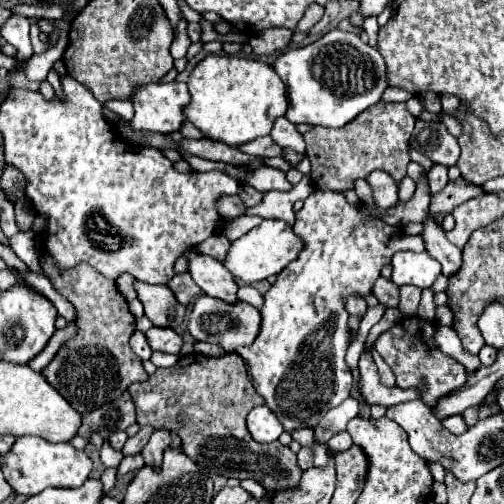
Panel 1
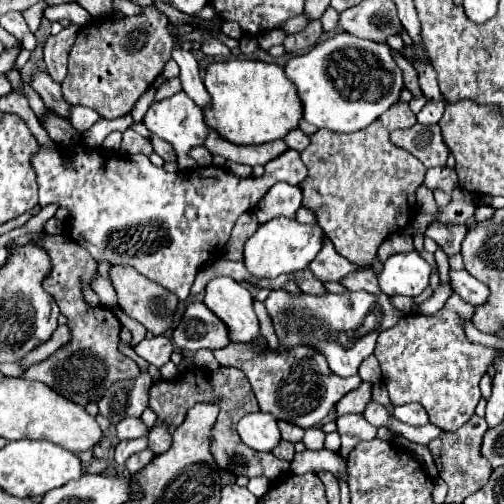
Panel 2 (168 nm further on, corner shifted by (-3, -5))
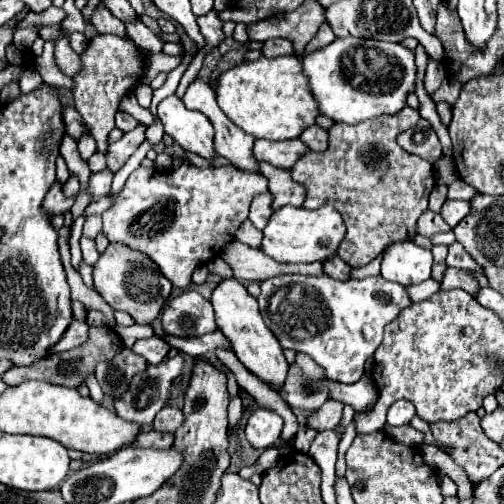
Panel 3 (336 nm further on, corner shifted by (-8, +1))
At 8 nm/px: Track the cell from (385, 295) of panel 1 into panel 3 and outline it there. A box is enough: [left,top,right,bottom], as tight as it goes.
[324,256,350,280]

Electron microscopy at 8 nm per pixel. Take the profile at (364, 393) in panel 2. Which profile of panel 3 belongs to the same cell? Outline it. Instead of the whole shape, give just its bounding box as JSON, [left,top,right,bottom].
[306,400,342,430]

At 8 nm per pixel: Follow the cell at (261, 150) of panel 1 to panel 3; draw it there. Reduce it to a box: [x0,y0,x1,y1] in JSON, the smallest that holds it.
[254,140,310,170]

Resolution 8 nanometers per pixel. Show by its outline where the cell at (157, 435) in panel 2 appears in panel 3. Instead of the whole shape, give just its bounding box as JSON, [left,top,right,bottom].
[154,406,184,432]

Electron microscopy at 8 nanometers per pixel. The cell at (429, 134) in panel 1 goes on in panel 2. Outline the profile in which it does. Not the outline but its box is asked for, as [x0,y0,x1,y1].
[391,124,449,168]

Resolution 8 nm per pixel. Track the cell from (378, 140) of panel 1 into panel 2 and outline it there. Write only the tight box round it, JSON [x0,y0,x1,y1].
[299,102,427,266]

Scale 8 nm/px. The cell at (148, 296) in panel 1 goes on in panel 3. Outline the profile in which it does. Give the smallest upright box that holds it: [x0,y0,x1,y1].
[92,242,172,324]

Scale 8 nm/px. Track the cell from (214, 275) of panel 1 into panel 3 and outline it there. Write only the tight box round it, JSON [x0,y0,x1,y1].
[210,280,288,390]

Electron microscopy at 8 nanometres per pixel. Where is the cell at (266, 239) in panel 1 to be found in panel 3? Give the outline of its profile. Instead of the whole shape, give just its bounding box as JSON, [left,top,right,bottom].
[262,204,346,262]

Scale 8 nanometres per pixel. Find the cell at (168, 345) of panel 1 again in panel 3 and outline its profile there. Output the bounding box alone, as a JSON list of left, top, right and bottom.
[132,336,170,364]

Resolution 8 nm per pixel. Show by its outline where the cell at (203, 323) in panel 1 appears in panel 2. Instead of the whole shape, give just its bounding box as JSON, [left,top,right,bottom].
[173,300,231,352]

